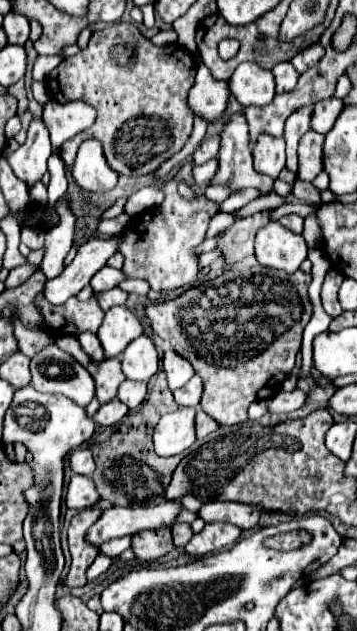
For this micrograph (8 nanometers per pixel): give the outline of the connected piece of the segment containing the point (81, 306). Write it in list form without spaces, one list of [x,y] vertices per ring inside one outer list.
[[[39,292],[35,304],[43,316],[43,328],[53,336],[77,336],[77,332],[85,330],[97,332],[105,316],[95,294],[89,300],[79,300],[73,296],[65,304],[53,306],[47,304],[45,294]]]

